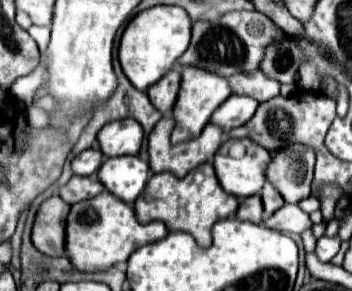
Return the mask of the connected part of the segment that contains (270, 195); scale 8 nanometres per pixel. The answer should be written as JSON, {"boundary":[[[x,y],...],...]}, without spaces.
{"boundary":[[[269,182],[265,184],[261,198],[263,198],[263,206],[265,206],[265,216],[271,216],[275,210],[279,210],[285,204],[285,200],[279,196],[279,192]]]}

